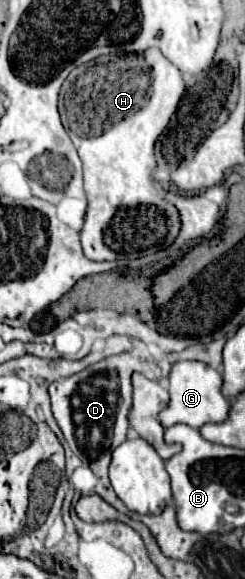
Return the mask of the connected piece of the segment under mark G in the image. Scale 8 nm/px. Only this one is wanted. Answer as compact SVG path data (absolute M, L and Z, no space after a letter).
M181 360L175 362L171 372L169 372L169 404L165 410L159 412L159 422L169 428L175 424L187 424L191 428L201 428L207 422L223 422L227 420L229 414L229 402L221 394L221 374L203 364L203 362L191 362L191 360Z

